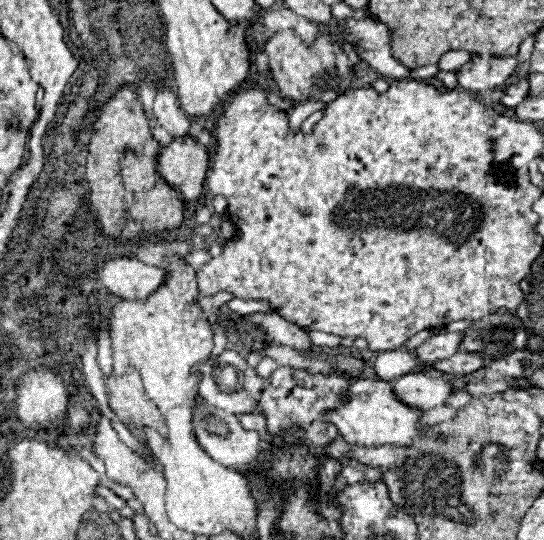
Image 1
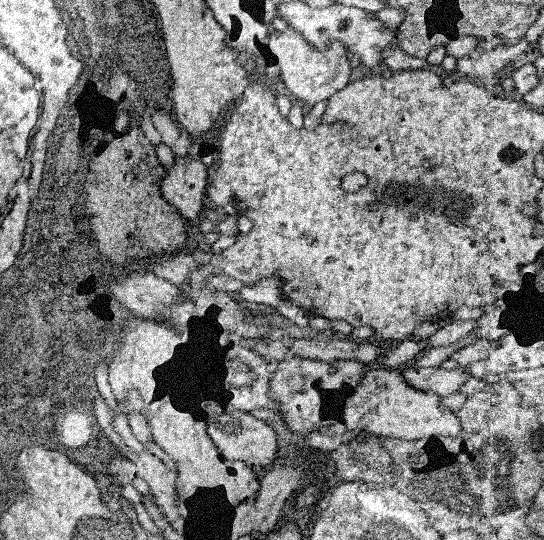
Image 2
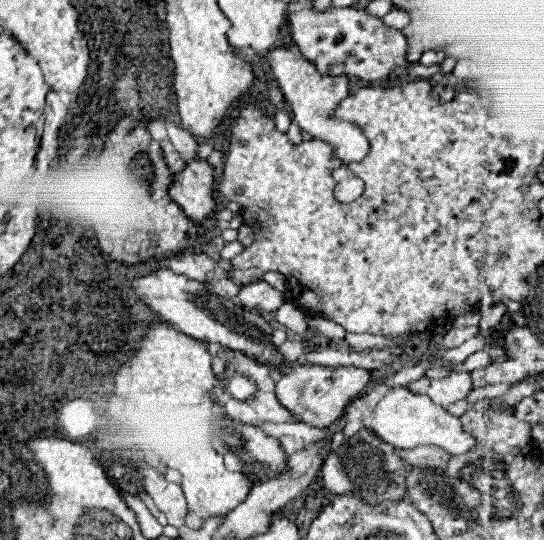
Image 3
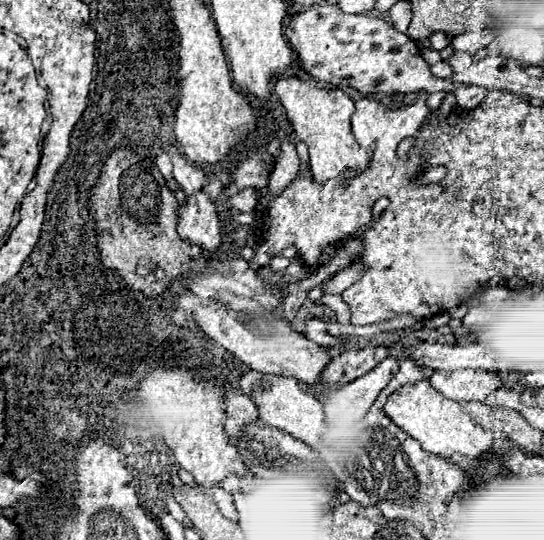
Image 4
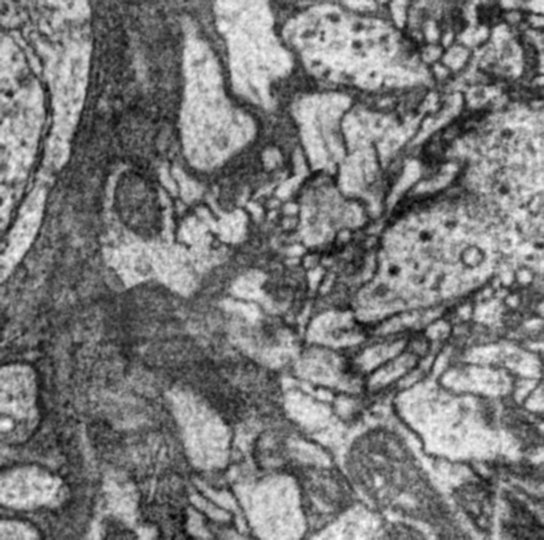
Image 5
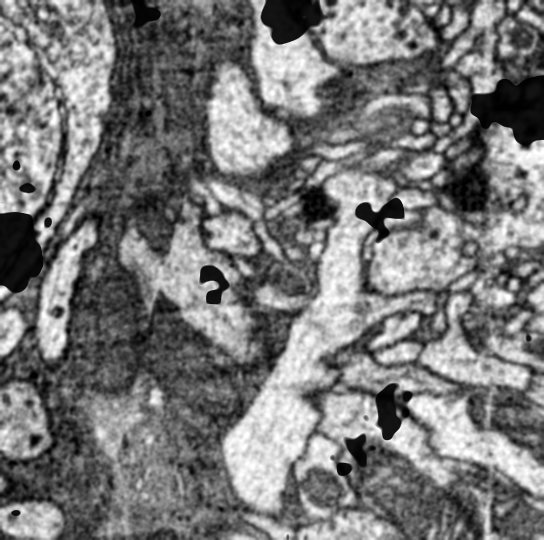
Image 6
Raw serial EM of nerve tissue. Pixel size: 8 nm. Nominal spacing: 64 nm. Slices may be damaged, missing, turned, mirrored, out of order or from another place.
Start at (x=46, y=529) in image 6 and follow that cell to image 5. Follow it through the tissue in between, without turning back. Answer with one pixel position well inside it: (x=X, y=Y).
(x=24, y=487)

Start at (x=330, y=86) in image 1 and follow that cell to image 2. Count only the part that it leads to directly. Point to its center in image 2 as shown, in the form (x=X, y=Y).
(x=313, y=76)

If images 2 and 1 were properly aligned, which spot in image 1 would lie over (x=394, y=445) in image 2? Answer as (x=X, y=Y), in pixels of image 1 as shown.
(x=391, y=454)

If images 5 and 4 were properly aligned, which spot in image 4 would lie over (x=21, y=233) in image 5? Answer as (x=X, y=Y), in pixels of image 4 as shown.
(x=27, y=234)

